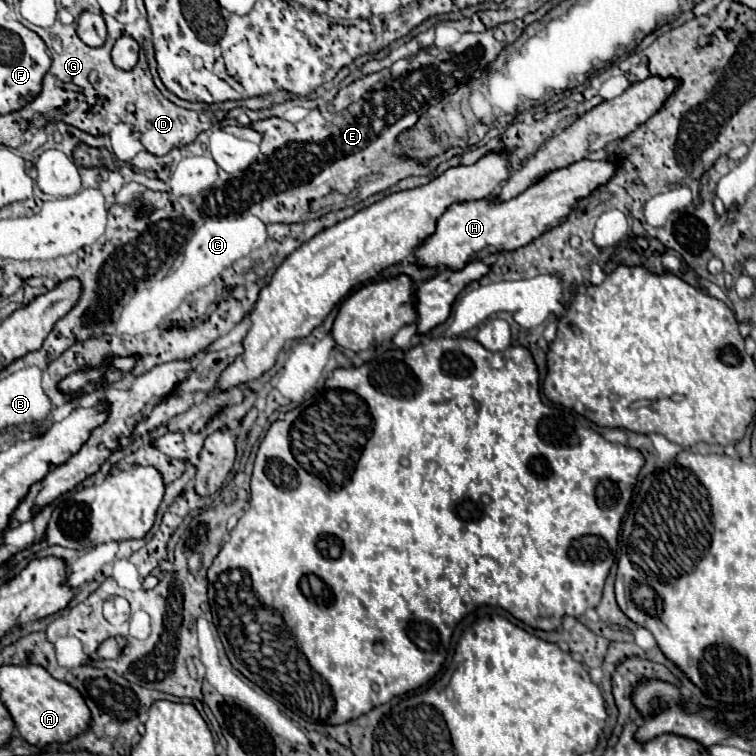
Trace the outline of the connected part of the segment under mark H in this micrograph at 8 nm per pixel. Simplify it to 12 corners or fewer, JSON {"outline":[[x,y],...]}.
{"outline":[[578,161],[518,197],[456,203],[416,249],[462,269],[562,223],[616,163]]}

